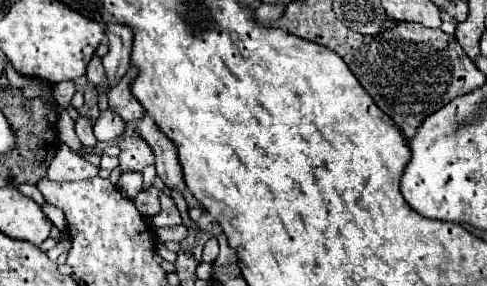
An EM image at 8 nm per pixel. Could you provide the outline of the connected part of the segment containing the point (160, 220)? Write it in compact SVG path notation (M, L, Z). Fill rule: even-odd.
M161 194L161 212L153 216L153 224L155 226L179 226L181 224L181 214L171 196Z

